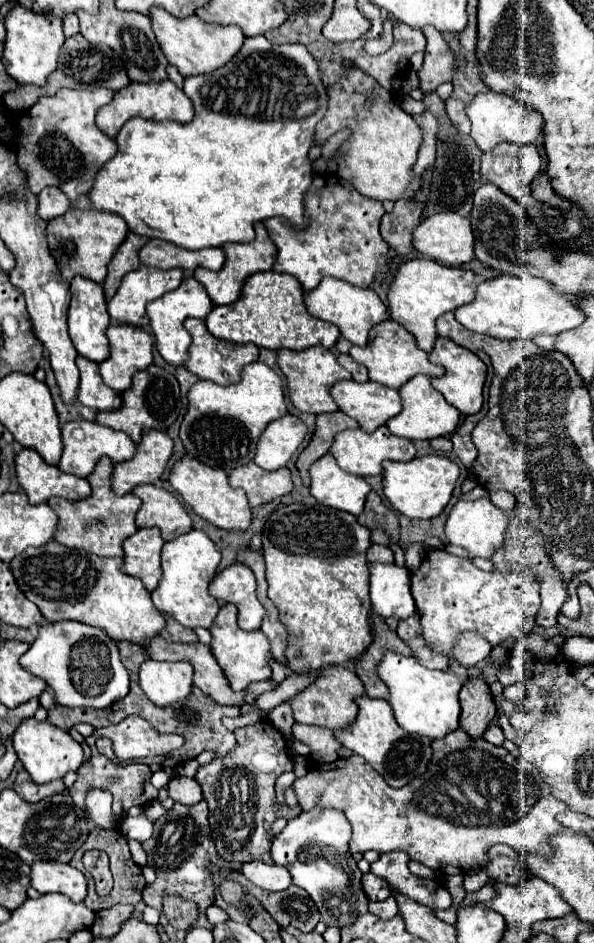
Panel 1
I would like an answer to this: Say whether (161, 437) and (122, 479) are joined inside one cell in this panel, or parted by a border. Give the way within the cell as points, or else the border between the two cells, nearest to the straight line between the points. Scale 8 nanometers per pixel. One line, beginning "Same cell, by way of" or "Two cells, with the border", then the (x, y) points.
Same cell, by way of (159, 449)

